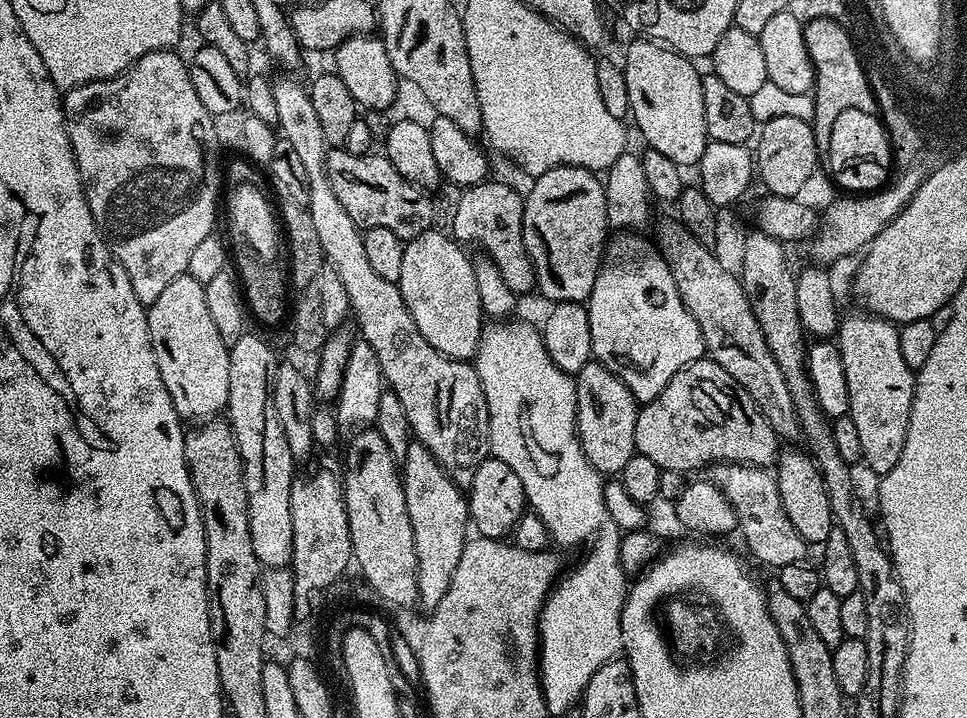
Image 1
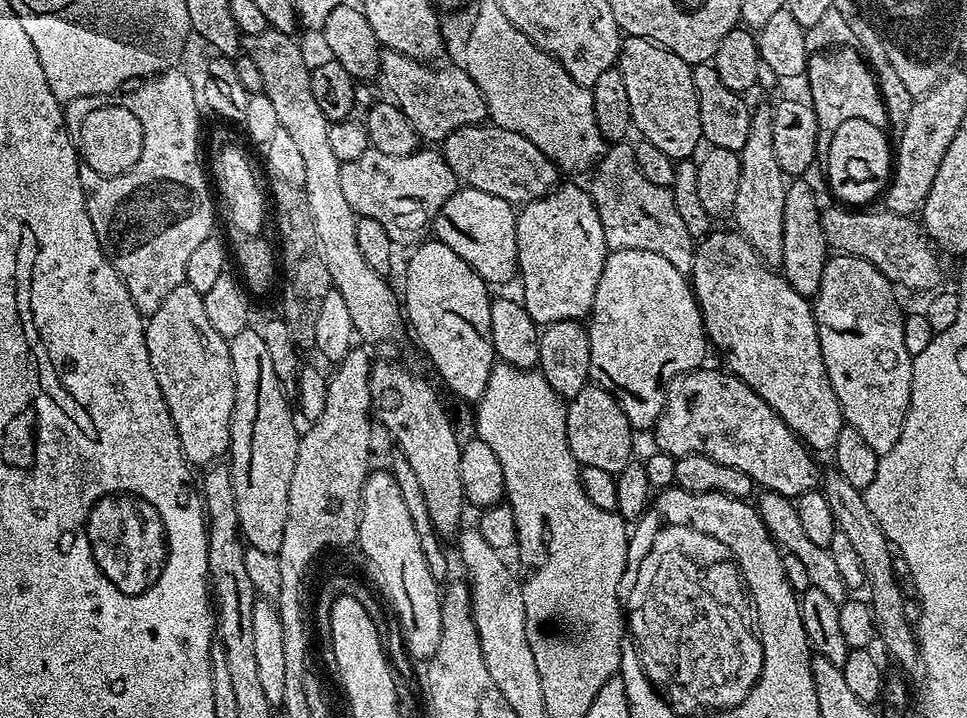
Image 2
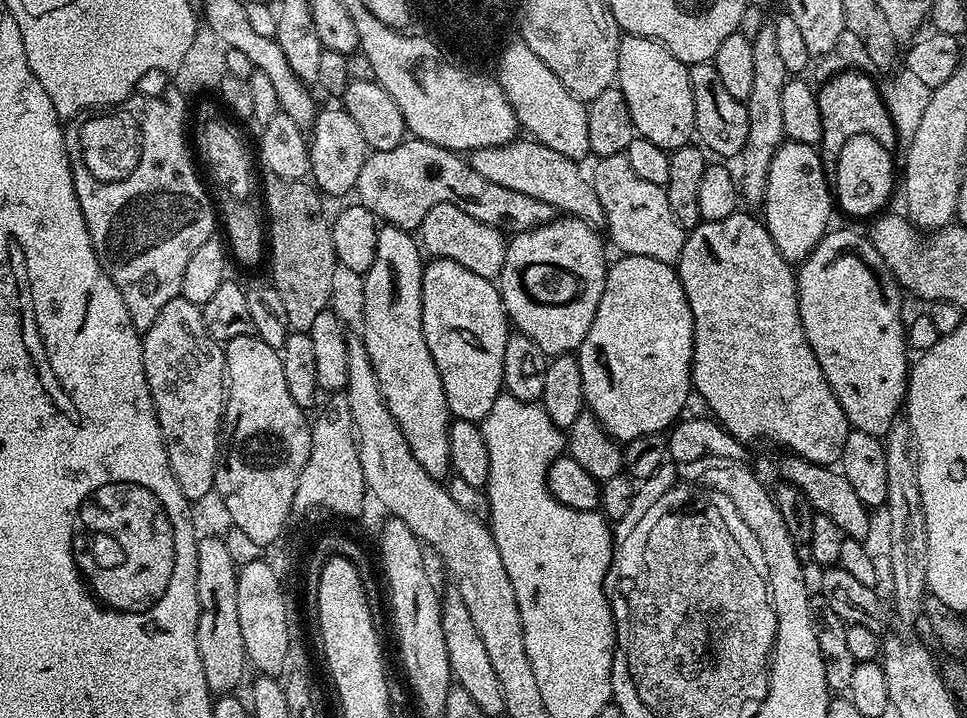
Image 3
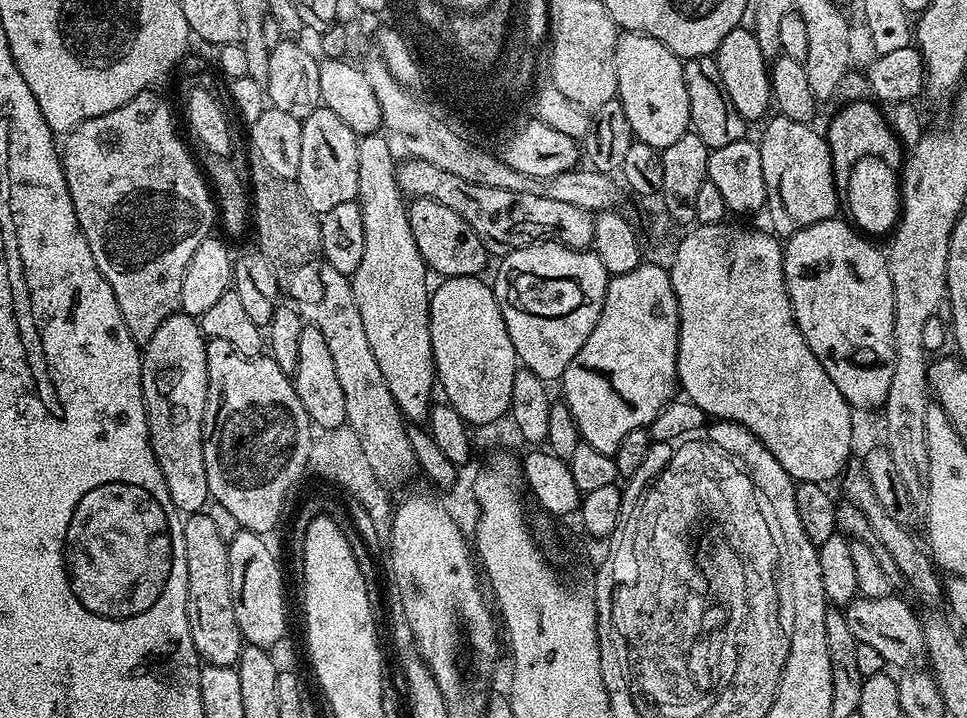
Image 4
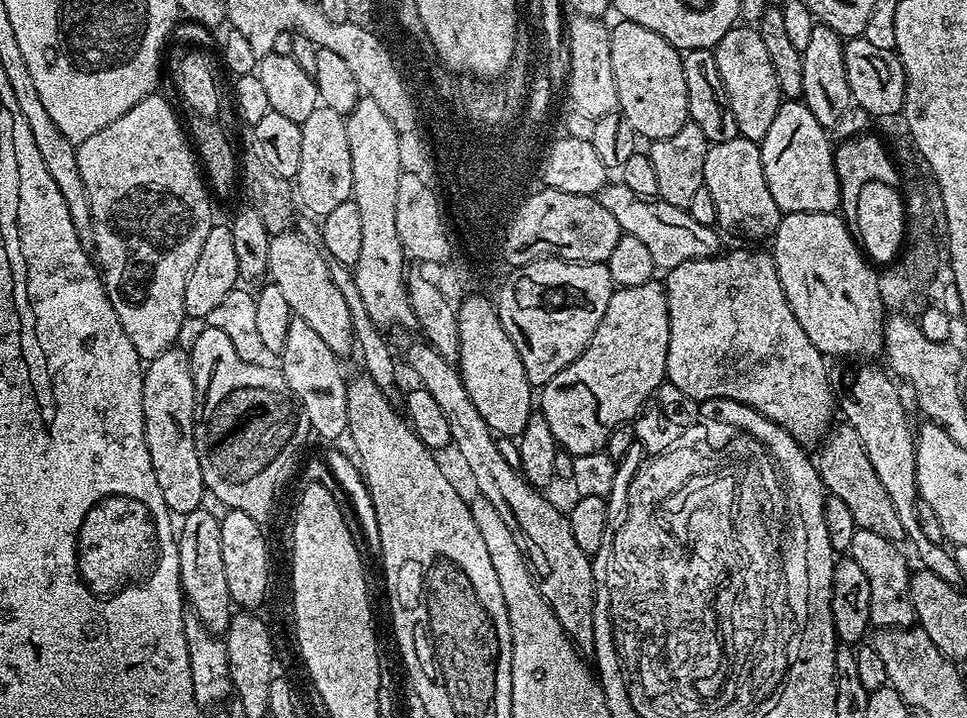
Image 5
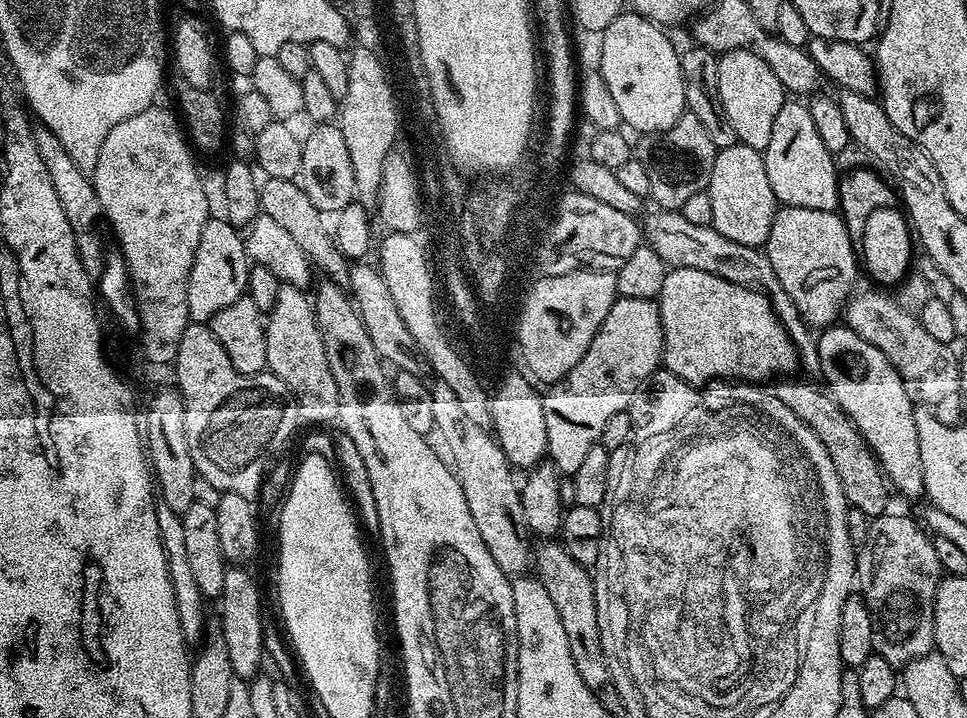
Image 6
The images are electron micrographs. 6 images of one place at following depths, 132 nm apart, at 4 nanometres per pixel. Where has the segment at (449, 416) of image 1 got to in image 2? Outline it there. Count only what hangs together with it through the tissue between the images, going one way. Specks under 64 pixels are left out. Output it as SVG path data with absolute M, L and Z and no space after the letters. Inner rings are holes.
M287 32L250 34L242 40L243 55L254 58L262 74L262 95L270 98L274 110L278 113L280 127L290 134L290 139L298 145L298 154L302 158L302 170L306 174L303 189L306 202L310 205L310 215L314 218L314 234L320 243L322 262L330 270L332 286L342 294L346 301L346 310L350 310L350 322L356 327L355 335L370 343L379 340L392 340L400 332L402 324L402 300L387 283L362 258L358 246L358 219L356 211L346 202L342 191L341 162L334 158L334 149L330 146L330 121L318 107L314 93L310 91L310 63L304 57L302 49L296 45L295 35Z

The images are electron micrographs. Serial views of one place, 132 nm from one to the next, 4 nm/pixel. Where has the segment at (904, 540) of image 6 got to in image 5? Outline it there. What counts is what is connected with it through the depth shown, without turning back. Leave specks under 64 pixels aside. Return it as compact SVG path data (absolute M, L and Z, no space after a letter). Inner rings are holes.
M857 528L850 555L870 581L870 614L872 624L881 628L911 628L916 624L914 602L910 598L912 572L908 568L908 560L899 552L897 545L891 540L882 538L882 534L874 534L874 530Z

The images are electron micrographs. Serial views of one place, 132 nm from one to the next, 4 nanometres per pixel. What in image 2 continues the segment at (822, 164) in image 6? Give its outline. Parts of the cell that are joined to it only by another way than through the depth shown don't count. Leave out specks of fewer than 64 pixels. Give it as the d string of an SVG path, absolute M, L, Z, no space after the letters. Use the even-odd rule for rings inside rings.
M800 178L793 179L786 190L786 214L782 214L782 262L779 267L786 282L790 282L798 294L812 298L822 286L822 270L826 270L830 249L826 234L822 234L822 204L816 201L811 186L804 182Z

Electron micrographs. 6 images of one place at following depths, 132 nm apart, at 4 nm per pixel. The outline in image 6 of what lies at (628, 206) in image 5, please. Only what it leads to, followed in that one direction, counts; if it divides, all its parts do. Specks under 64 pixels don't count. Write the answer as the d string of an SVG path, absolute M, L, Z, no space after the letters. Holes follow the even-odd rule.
M652 210L652 213L642 220L642 232L646 237L647 247L654 249L658 258L662 258L669 269L706 270L706 274L726 278L726 282L734 282L738 286L755 288L763 292L772 301L776 317L782 322L788 337L792 339L802 368L809 372L809 374L807 373L809 377L820 376L820 359L816 349L817 333L804 319L798 306L794 306L790 294L786 294L786 290L782 290L782 282L778 282L778 278L770 266L767 251L741 246L738 242L730 242L730 238L718 234L718 230L714 230L711 224L697 226L696 223L688 221L679 210Z

